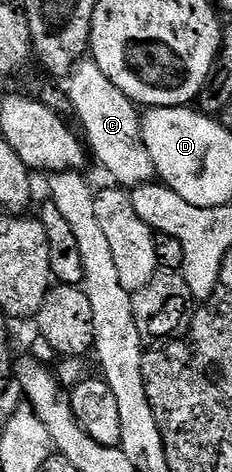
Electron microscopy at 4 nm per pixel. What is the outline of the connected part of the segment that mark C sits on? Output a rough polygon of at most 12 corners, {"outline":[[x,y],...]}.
{"outline":[[91,61],[66,94],[121,188],[157,178],[141,112]]}

